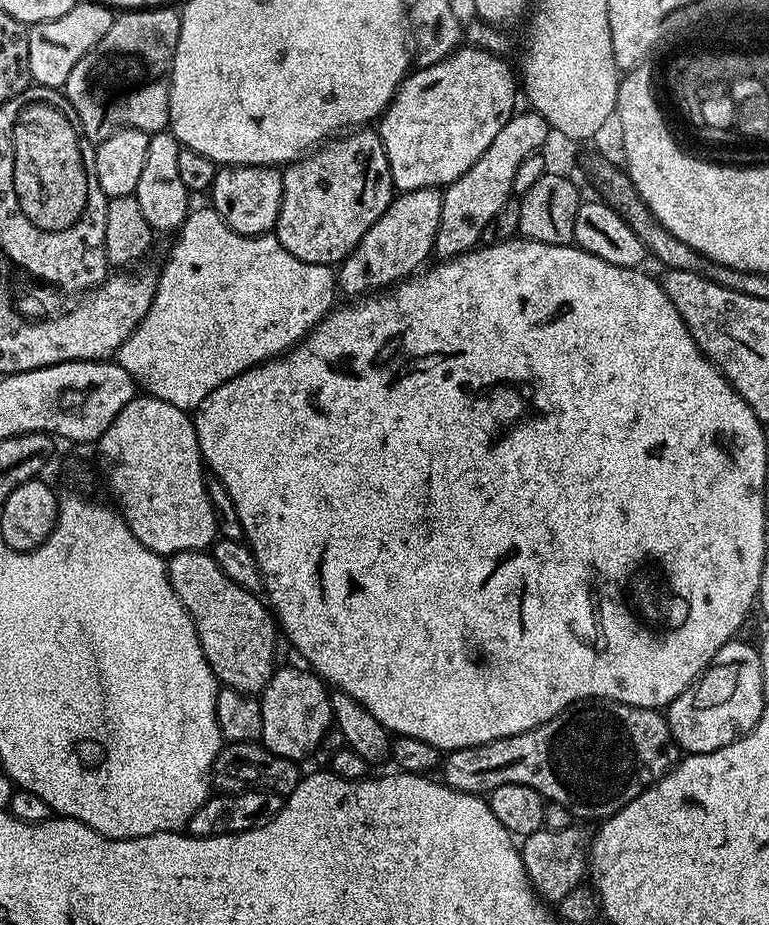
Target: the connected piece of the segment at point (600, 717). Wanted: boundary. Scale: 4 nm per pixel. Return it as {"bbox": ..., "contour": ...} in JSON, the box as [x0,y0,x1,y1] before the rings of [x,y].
{"bbox":[442,700,678,822],"contour":[[[581,700],[580,703],[571,704],[569,708],[562,710],[554,718],[550,718],[550,722],[539,724],[534,730],[526,730],[522,734],[514,734],[510,738],[486,742],[482,746],[459,748],[456,752],[447,753],[442,760],[442,773],[444,772],[442,780],[443,783],[450,785],[454,790],[477,794],[487,794],[493,792],[498,786],[506,786],[507,784],[530,786],[534,790],[538,790],[538,794],[544,797],[545,801],[558,806],[566,806],[566,810],[570,810],[570,814],[577,821],[588,822],[584,820],[596,820],[595,822],[603,822],[609,816],[613,816],[618,810],[625,808],[630,802],[634,802],[634,798],[638,798],[638,794],[645,792],[650,785],[659,782],[671,768],[675,768],[678,763],[676,752],[678,753],[678,745],[676,739],[672,737],[672,731],[663,711],[654,708],[630,706],[617,700]]]}

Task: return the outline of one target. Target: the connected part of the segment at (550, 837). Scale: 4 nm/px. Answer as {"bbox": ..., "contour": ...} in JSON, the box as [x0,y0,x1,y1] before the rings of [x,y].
{"bbox":[519,826,590,906],"contour":[[[573,826],[566,830],[550,830],[542,827],[534,834],[523,837],[519,845],[520,857],[526,866],[528,881],[539,899],[555,906],[559,904],[570,890],[581,887],[588,866],[588,850],[590,847],[590,832],[587,827]]]}

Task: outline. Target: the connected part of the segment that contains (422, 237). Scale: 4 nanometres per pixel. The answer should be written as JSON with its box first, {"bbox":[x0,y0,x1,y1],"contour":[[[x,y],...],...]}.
{"bbox":[338,188,442,298],"contour":[[[435,188],[399,193],[386,206],[382,218],[366,230],[358,246],[338,268],[338,288],[348,298],[363,298],[391,289],[425,267],[424,259],[433,255],[442,218],[442,195]]]}

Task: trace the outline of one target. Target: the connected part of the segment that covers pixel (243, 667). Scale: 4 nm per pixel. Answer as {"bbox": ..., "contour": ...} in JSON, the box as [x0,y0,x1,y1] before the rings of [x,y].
{"bbox":[166,551,278,694],"contour":[[[207,551],[179,552],[167,557],[166,563],[170,586],[174,594],[178,594],[182,606],[194,622],[202,654],[206,654],[206,662],[216,675],[217,681],[223,687],[233,688],[239,692],[249,694],[263,692],[274,671],[272,659],[276,656],[276,636],[278,637],[277,621],[266,607],[265,601],[257,593],[242,590],[242,586],[230,582],[230,578],[226,578],[226,574],[216,565],[216,559]]]}

